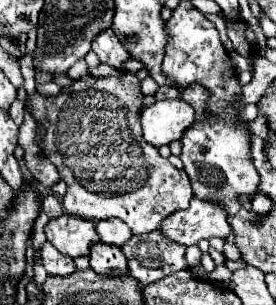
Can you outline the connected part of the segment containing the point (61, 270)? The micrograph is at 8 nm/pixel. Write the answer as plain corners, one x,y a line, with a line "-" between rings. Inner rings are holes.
43,243
41,257
49,275
71,275
77,269
75,263
65,255
59,255
59,251
51,243

